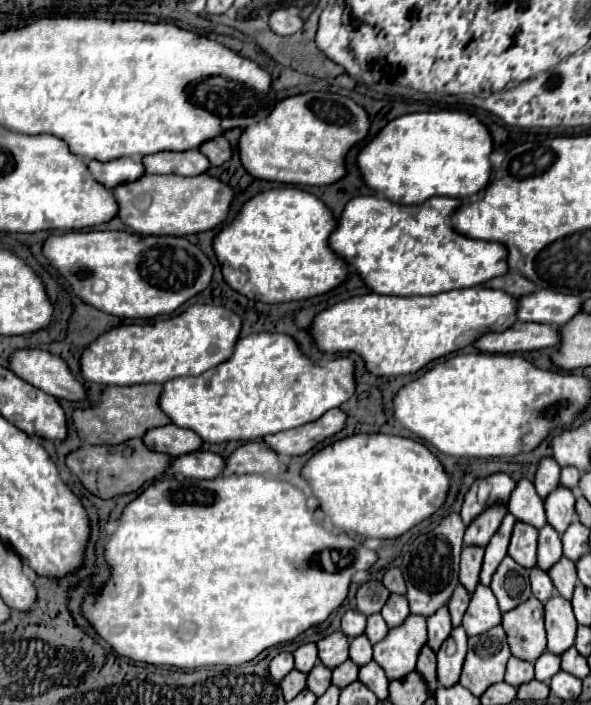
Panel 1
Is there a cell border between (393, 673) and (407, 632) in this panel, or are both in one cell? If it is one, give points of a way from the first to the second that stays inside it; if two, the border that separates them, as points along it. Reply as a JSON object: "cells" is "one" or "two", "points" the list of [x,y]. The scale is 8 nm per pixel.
{"cells":"one","points":[[404,667]]}

